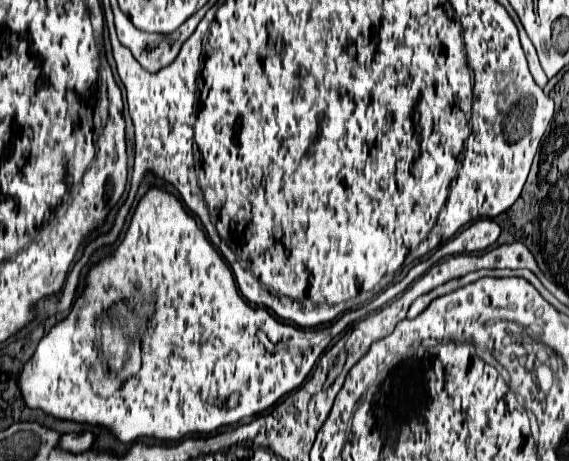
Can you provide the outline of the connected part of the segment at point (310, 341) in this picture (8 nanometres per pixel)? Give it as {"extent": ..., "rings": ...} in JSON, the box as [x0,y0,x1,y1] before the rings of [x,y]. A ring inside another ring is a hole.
{"extent":[16,186,500,444],"rings":[[[152,186],[138,200],[138,206],[132,214],[132,222],[124,234],[124,240],[119,242],[112,256],[104,258],[102,262],[90,268],[90,272],[86,274],[86,286],[82,294],[74,300],[70,314],[64,320],[60,320],[54,328],[50,328],[50,332],[38,342],[36,352],[20,370],[16,382],[20,388],[22,400],[28,408],[32,410],[38,408],[44,414],[58,418],[58,420],[106,426],[106,430],[110,430],[110,434],[122,444],[136,442],[136,438],[140,436],[156,438],[162,442],[174,442],[174,440],[186,438],[188,434],[210,434],[222,426],[236,424],[242,418],[258,416],[260,412],[274,406],[284,394],[296,390],[306,380],[316,360],[328,348],[334,336],[338,336],[348,324],[364,318],[370,312],[376,312],[378,308],[388,304],[392,298],[400,296],[416,278],[420,278],[426,270],[430,270],[438,260],[442,260],[444,256],[452,256],[452,254],[486,250],[498,240],[498,236],[500,236],[500,226],[494,220],[488,220],[488,218],[478,220],[472,226],[468,226],[464,232],[460,232],[456,238],[440,246],[426,260],[410,268],[404,280],[388,286],[370,304],[358,310],[350,310],[344,316],[340,316],[334,328],[300,330],[292,324],[278,322],[264,308],[252,308],[250,304],[246,304],[246,300],[238,292],[236,280],[232,278],[230,266],[224,262],[218,250],[216,251],[216,248],[210,244],[210,240],[206,238],[204,230],[198,226],[194,216],[186,212],[186,208],[176,196]],[[136,290],[140,290],[146,296],[146,300],[150,300],[150,292],[156,292],[156,316],[154,316],[152,328],[139,334],[142,370],[134,378],[126,380],[120,388],[116,388],[112,380],[106,380],[94,374],[94,366],[98,358],[98,348],[94,346],[96,318],[106,308],[110,308],[116,300],[124,300],[127,309],[131,311],[136,304]],[[258,332],[264,332],[270,338],[270,342],[274,342],[274,348],[276,348],[274,354],[266,352],[264,344],[258,340]],[[234,392],[240,394],[240,402],[238,406],[228,406],[226,402]]]}

